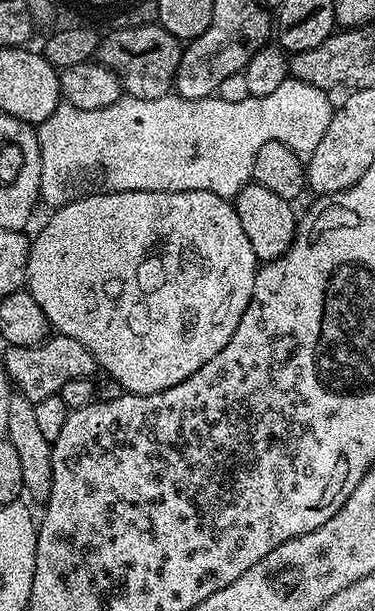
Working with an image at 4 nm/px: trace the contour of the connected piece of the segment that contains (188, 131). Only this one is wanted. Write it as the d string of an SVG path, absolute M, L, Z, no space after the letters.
M287 79L271 91L271 95L262 97L248 97L239 103L227 103L224 99L219 99L216 95L204 97L203 99L183 99L176 95L166 95L159 99L139 99L122 95L111 107L95 107L95 111L83 111L79 107L71 107L67 104L58 105L56 111L47 115L47 119L42 125L36 126L37 142L39 143L39 159L41 160L41 195L40 200L49 204L49 207L60 207L70 200L69 180L72 177L86 177L89 181L102 181L106 190L118 193L119 191L211 191L211 195L219 195L226 199L236 198L245 185L250 184L253 175L253 164L255 154L263 143L283 143L295 151L295 155L302 159L308 159L313 154L315 147L319 147L319 139L323 139L323 131L327 131L327 123L331 123L334 102L329 102L330 94L319 87L311 87L302 81Z

